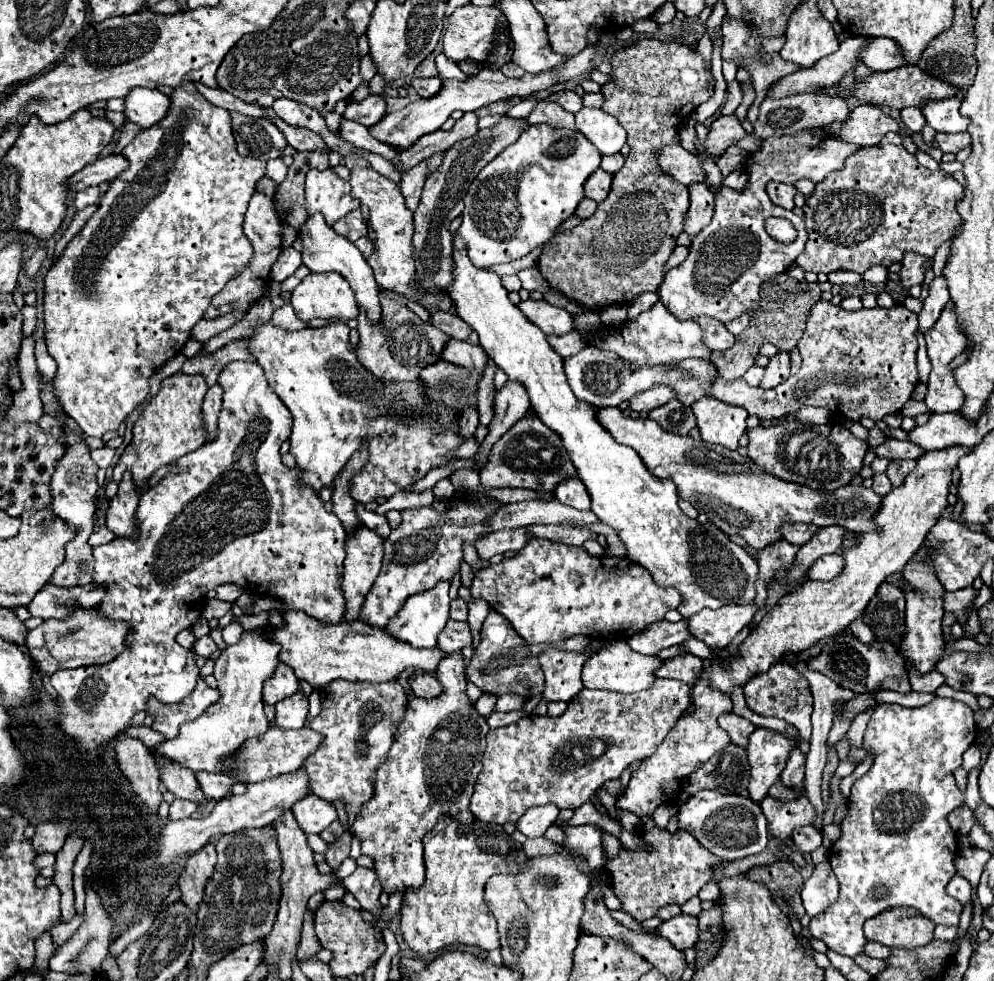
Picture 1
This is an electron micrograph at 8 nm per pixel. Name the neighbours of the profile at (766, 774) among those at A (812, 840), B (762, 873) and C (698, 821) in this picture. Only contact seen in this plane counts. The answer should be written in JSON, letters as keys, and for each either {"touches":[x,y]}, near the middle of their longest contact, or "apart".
{"A":"apart","B":"apart","C":{"touches":[753,800]}}

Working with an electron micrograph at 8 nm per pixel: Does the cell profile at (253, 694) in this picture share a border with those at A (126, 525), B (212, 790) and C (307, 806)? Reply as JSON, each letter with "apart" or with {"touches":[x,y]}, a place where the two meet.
{"A":"apart","B":{"touches":[210,772]},"C":"apart"}

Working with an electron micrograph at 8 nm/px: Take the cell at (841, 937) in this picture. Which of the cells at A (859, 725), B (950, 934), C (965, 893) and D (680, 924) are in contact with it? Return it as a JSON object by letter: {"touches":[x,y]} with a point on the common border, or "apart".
{"A":{"touches":[864,732]},"B":{"touches":[947,925]},"C":{"touches":[952,895]},"D":"apart"}

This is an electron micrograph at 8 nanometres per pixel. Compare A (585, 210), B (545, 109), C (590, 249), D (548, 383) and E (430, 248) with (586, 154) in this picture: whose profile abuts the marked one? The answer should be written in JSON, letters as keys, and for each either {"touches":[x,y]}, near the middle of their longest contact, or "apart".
{"A":{"touches":[578,205]},"B":{"touches":[551,126]},"C":{"touches":[550,239]},"D":{"touches":[470,259]},"E":{"touches":[485,165]}}

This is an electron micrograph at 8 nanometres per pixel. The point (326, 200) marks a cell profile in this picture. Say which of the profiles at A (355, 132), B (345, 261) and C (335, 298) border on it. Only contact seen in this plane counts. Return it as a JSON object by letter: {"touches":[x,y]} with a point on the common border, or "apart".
{"A":"apart","B":{"touches":[323,217]},"C":"apart"}

